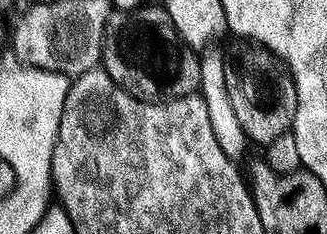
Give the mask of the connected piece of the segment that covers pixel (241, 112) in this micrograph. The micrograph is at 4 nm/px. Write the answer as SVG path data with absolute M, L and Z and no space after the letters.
M250 42L240 45L240 48L231 48L225 52L225 90L248 141L252 145L266 146L273 142L273 138L281 138L281 134L294 129L297 90L291 80L291 73L280 66L281 61L269 49Z

